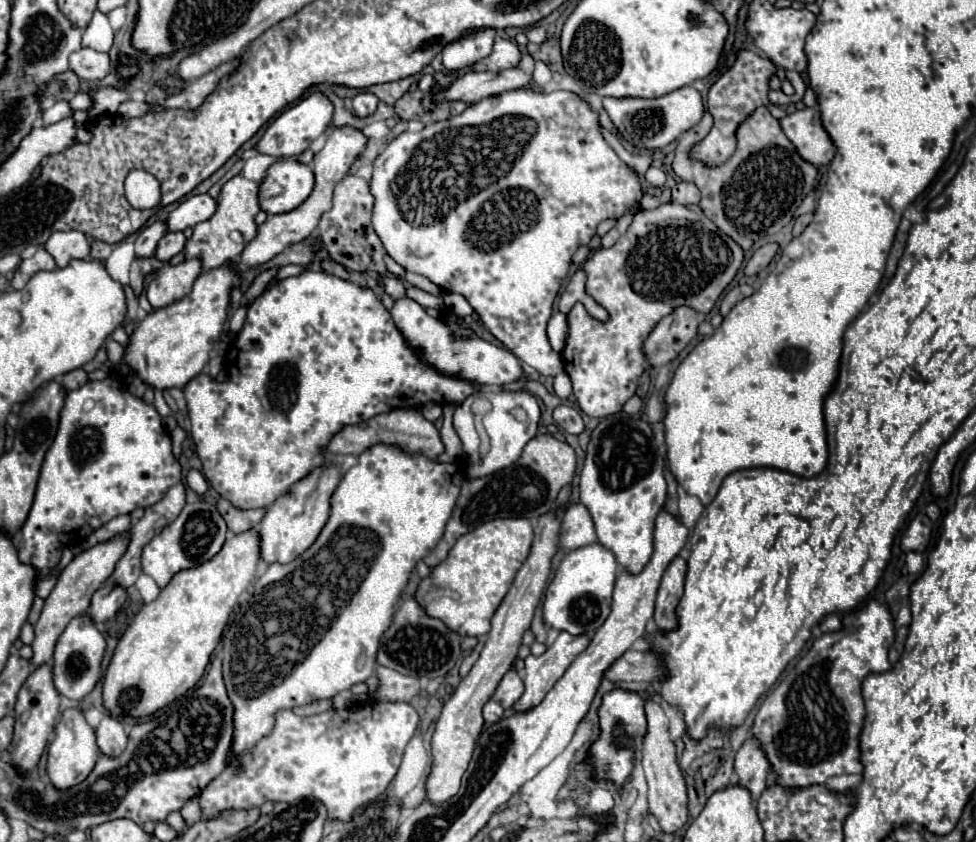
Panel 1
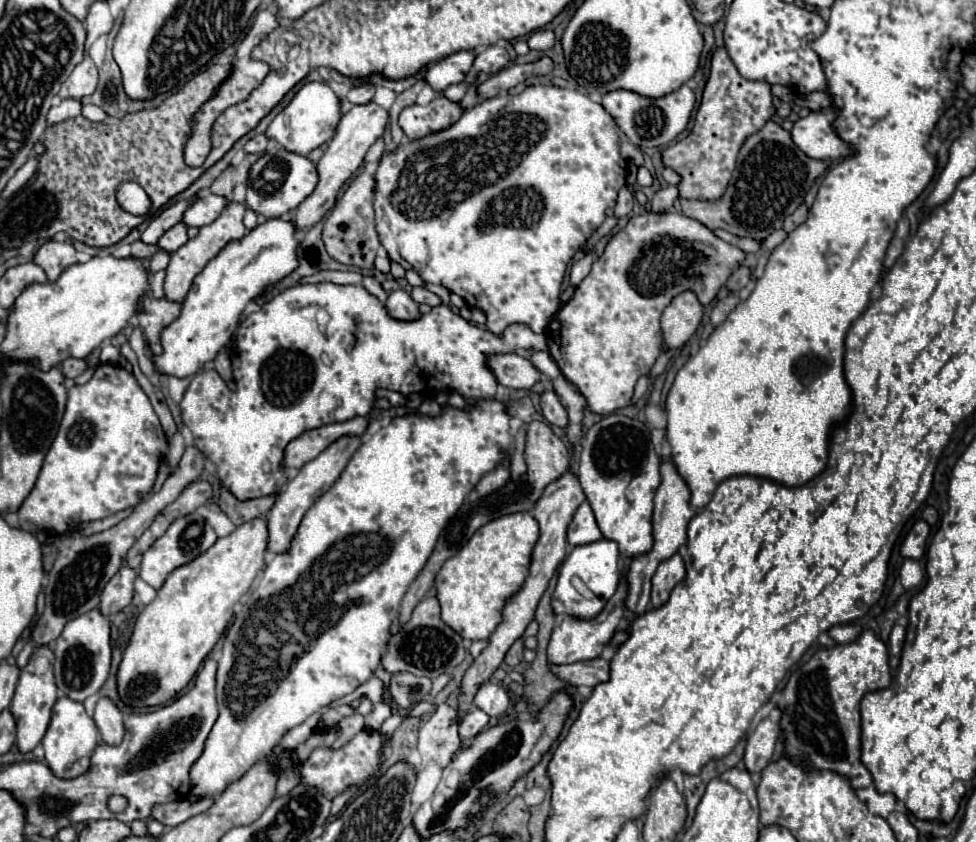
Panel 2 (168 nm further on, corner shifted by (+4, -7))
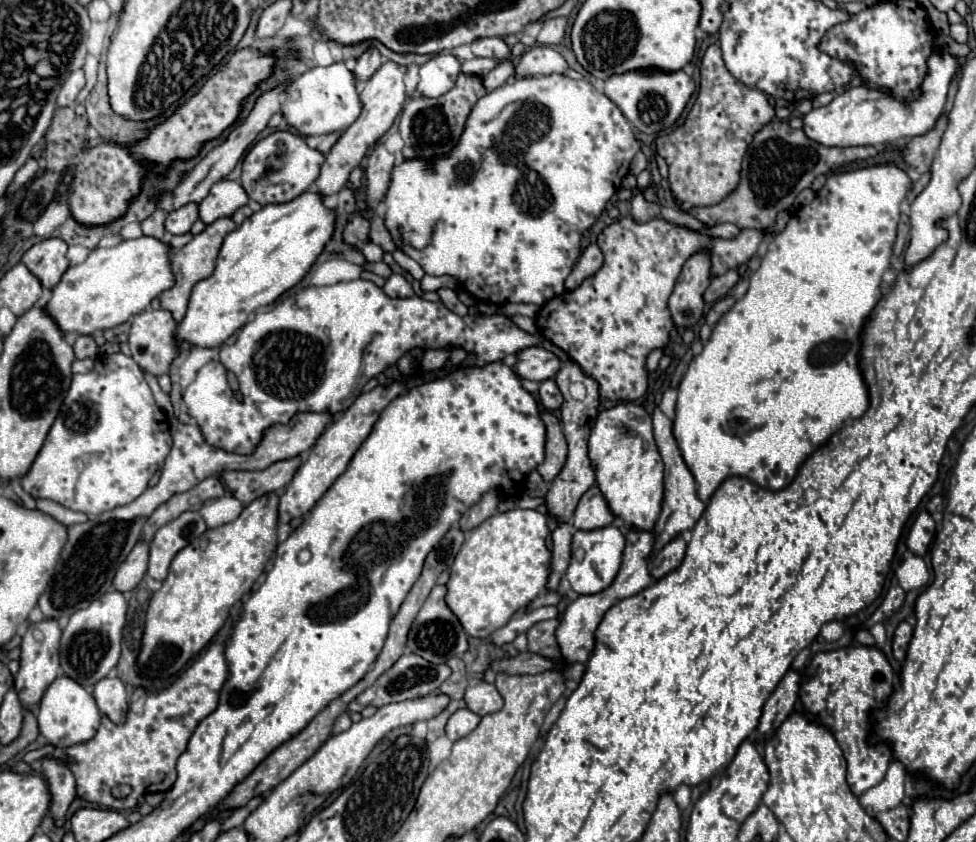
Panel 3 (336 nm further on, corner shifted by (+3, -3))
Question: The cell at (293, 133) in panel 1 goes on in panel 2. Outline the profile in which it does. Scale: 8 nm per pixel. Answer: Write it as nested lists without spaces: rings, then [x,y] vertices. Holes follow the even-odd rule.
[[[307,82],[299,88],[293,100],[283,108],[283,112],[279,112],[273,118],[265,134],[267,138],[277,140],[285,150],[307,156],[311,150],[319,148],[321,144],[327,144],[333,138],[341,116],[343,116],[341,102],[337,94],[331,90],[331,86],[325,82]]]

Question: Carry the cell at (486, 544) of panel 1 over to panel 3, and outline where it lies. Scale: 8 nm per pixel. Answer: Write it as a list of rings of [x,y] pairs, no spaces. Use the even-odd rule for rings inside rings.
[[[520,508],[490,516],[468,534],[468,540],[464,542],[454,564],[450,566],[450,580],[446,584],[448,588],[446,604],[460,620],[466,634],[482,640],[488,638],[494,630],[502,628],[518,608],[530,604],[546,588],[550,564],[546,536],[548,536],[548,518],[538,510],[520,510]]]

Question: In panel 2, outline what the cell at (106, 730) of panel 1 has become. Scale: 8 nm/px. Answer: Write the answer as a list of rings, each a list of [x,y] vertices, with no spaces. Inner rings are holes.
[[[101,696],[97,700],[93,720],[95,720],[95,724],[97,724],[99,732],[101,732],[103,742],[119,744],[123,740],[123,734],[125,734],[123,714],[121,714],[121,710],[117,708],[117,704],[111,698]]]

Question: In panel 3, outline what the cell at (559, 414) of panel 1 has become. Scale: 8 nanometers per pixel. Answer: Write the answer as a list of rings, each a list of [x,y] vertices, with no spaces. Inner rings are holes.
[[[550,378],[550,380],[544,380],[540,382],[540,390],[538,390],[538,396],[540,396],[540,404],[546,408],[546,410],[558,410],[562,406],[562,394],[556,386],[556,382]]]

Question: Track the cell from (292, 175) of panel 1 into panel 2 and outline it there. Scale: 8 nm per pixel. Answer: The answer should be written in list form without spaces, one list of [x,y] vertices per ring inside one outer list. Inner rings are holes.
[[[279,148],[275,154],[261,154],[259,160],[249,170],[247,180],[247,206],[265,218],[277,218],[295,210],[317,186],[317,168],[315,164],[301,156],[291,154],[289,150]]]

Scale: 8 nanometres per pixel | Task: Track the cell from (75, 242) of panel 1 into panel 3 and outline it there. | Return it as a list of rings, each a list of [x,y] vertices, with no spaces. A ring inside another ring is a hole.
[[[48,238],[38,244],[34,244],[22,258],[22,262],[36,274],[44,288],[56,286],[60,282],[62,274],[70,266],[70,260],[66,256],[68,244],[60,238]]]

